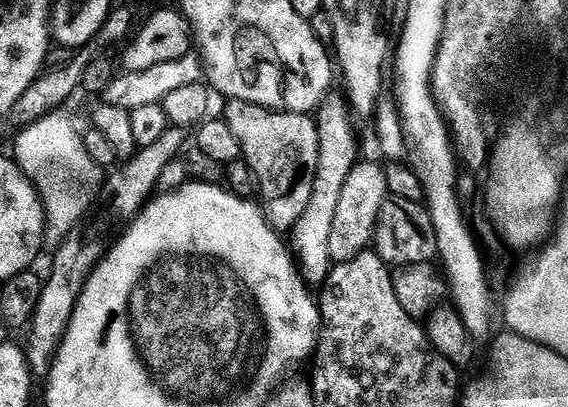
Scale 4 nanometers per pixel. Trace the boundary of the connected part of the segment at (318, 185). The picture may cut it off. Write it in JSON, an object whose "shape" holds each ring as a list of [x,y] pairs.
{"shape":[[[329,94],[321,102],[315,116],[320,142],[318,157],[318,173],[314,181],[314,193],[310,197],[310,205],[306,205],[306,213],[296,222],[290,232],[290,251],[298,268],[298,274],[305,284],[323,284],[328,272],[334,264],[330,257],[330,225],[334,222],[334,213],[338,209],[338,197],[342,197],[342,185],[346,185],[346,177],[350,177],[350,169],[358,161],[356,155],[356,131],[352,128],[350,103],[343,95]]]}

